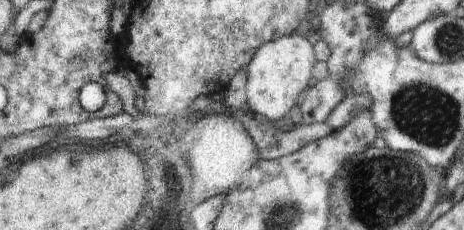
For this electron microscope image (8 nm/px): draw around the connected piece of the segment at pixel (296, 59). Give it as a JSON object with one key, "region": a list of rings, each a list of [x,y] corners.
{"region":[[[297,33],[282,35],[259,46],[246,67],[248,73],[245,90],[250,110],[274,122],[289,114],[308,87],[316,62],[313,45],[308,37]]]}

